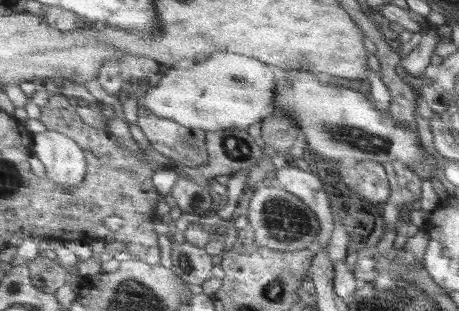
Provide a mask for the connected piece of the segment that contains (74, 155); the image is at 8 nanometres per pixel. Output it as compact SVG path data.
M50 129L33 138L36 139L34 153L44 163L48 177L66 189L80 187L88 175L89 161L75 139L65 132Z

